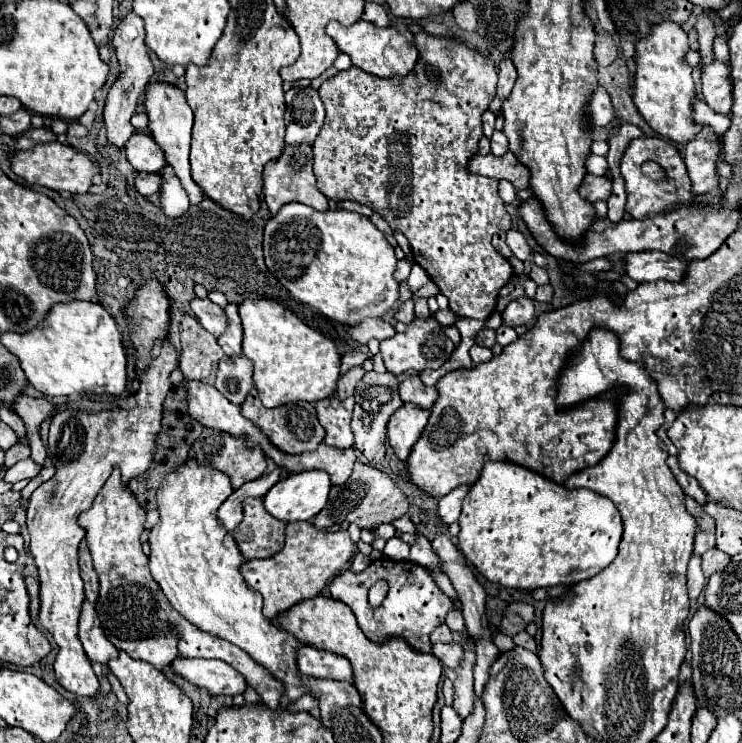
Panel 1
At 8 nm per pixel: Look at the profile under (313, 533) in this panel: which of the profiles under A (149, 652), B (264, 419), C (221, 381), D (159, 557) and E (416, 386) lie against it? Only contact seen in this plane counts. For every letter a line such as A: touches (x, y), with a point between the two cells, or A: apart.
A: apart
B: apart
C: apart
D: touches (256, 590)
E: apart

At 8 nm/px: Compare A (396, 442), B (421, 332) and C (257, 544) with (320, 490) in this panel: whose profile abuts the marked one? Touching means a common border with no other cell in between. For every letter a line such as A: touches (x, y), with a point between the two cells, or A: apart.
A: apart
B: apart
C: touches (270, 514)

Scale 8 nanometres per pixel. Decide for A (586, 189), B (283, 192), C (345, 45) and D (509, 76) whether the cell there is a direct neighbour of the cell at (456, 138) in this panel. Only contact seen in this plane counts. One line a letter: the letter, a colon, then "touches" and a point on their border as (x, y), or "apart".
A: apart
B: touches (315, 177)
C: touches (395, 74)
D: touches (495, 88)

